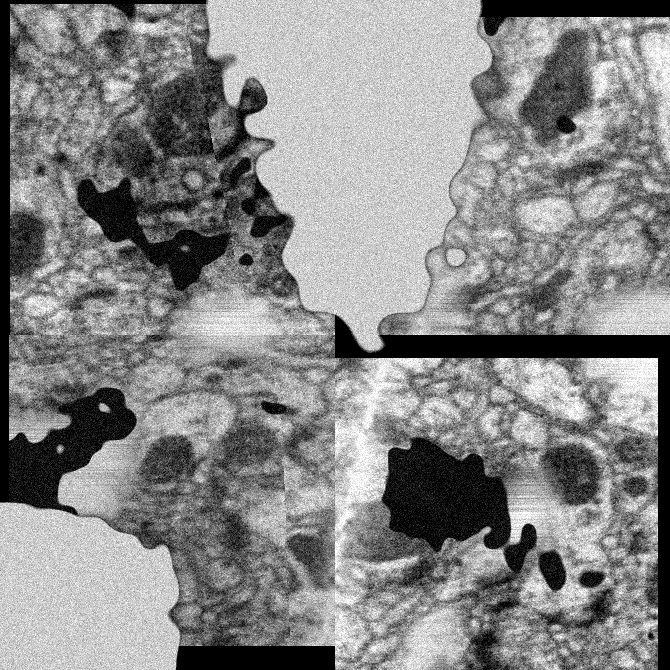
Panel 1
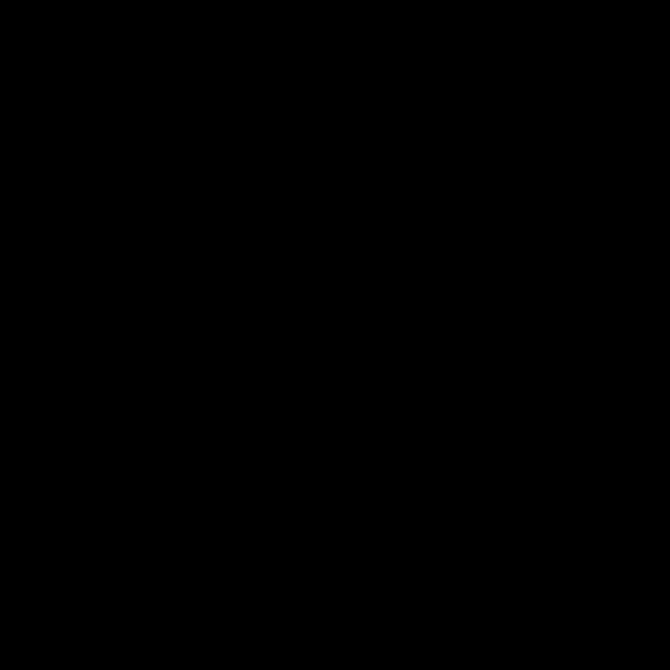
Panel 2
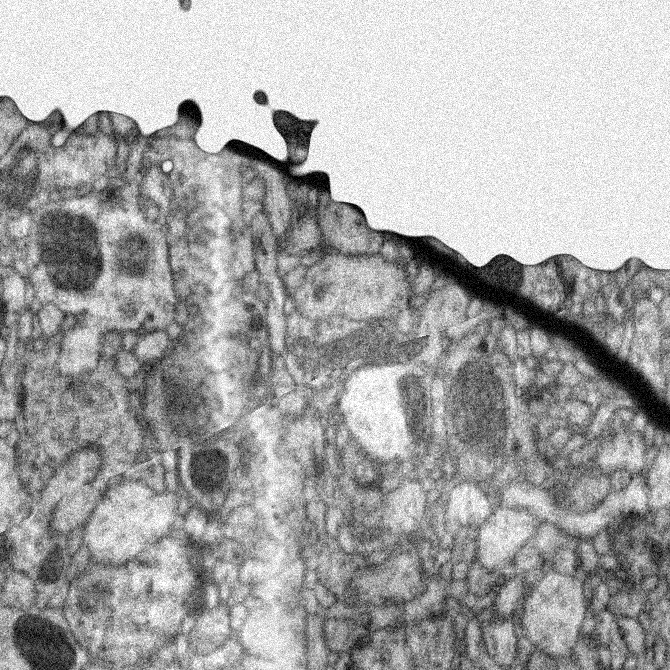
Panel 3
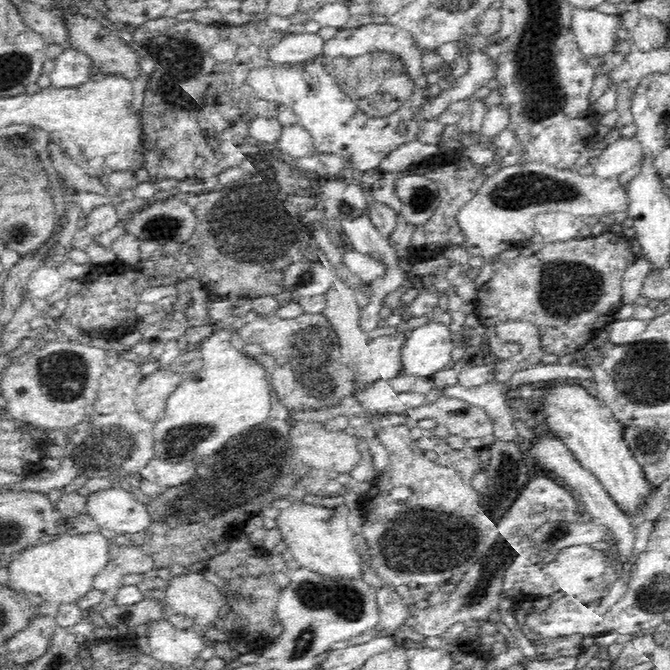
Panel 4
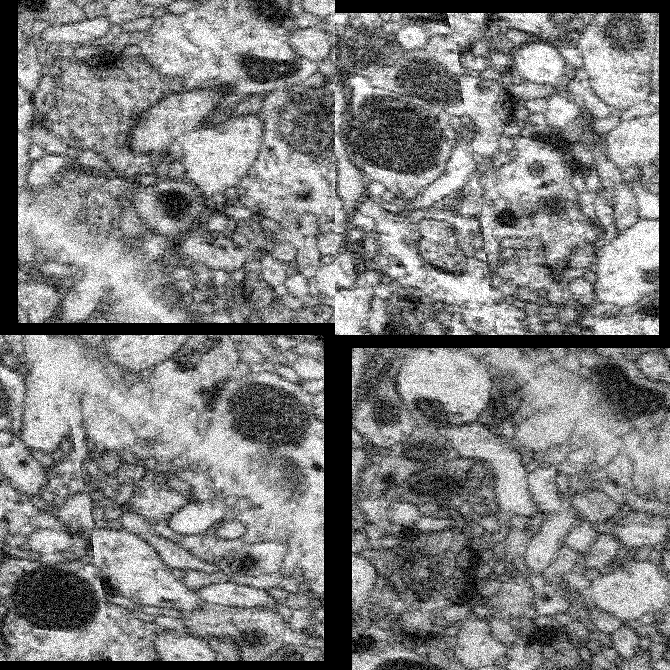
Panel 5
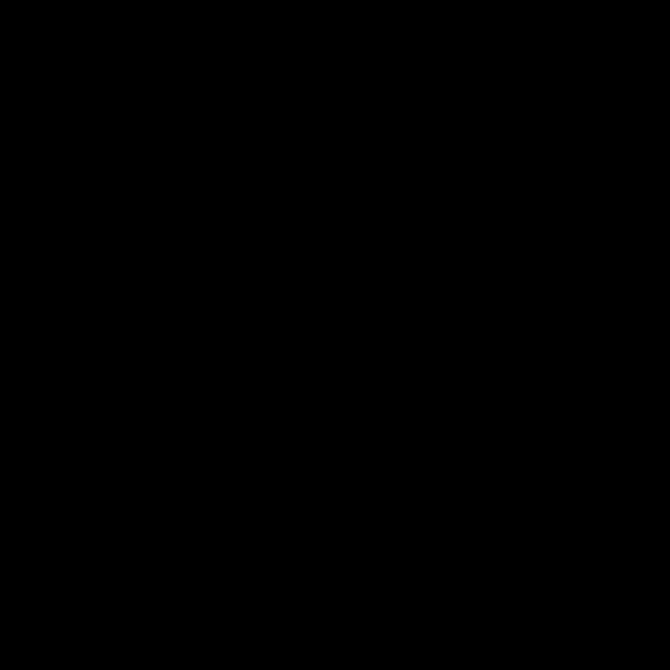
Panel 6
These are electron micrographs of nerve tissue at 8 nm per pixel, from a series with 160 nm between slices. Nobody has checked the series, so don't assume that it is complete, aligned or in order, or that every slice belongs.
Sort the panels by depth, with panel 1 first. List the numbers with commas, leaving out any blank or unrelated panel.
1, 4, 3, 5

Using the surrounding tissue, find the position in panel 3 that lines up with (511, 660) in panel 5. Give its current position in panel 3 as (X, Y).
(647, 488)

